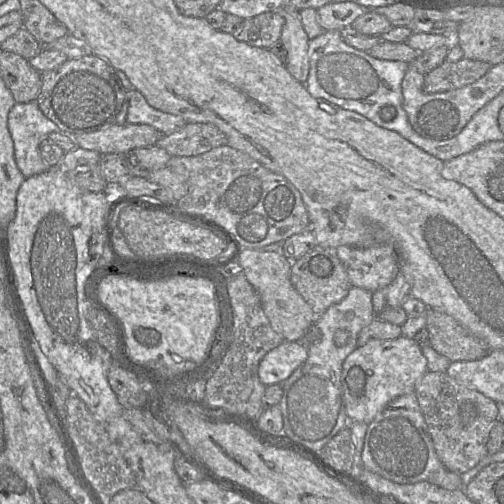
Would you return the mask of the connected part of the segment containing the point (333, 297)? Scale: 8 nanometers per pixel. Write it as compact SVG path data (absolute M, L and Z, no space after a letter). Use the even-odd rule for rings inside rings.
M317 245L300 258L291 261L291 283L311 306L316 316L345 298L352 286L343 264L336 255L335 249L323 248Z

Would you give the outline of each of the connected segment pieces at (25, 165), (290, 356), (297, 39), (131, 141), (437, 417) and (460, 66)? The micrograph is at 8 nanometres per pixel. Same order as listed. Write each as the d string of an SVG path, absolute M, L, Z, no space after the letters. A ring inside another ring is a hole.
M37 102L15 103L8 114L8 129L14 143L16 164L25 178L47 171L50 166L42 158L39 145L50 133L60 130L53 121L43 114Z
M283 341L260 361L258 376L265 385L283 383L308 357L307 347L300 341Z
M282 8L285 23L281 31L280 42L287 50L286 68L299 82L305 84L309 75L309 38L295 8Z
M116 124L78 136L71 136L78 147L100 154L126 154L132 149L156 145L162 134L148 124Z
M427 371L414 388L437 457L449 471L462 474L487 455L486 442L492 425L499 420L498 405L479 391L457 383L446 372Z
M462 58L457 62L444 61L424 77L426 93L440 93L472 84L491 68L491 64L474 59Z

